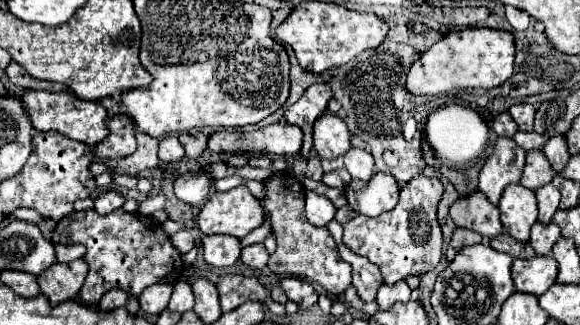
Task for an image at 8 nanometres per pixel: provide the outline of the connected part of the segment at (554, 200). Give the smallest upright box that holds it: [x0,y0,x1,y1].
[536,184,560,224]

